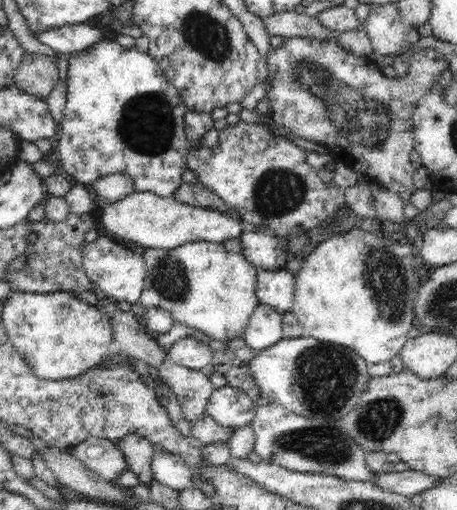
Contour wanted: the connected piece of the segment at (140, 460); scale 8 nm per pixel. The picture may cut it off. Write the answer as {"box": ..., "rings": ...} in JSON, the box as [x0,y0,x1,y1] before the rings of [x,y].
{"box":[115,434,157,486],"rings":[[[128,434],[124,440],[118,440],[115,444],[122,451],[127,468],[137,474],[140,483],[148,486],[154,481],[151,469],[152,456],[157,449],[154,444],[138,434]]]}

